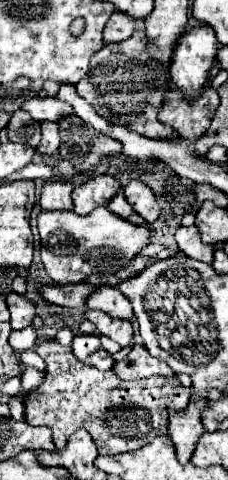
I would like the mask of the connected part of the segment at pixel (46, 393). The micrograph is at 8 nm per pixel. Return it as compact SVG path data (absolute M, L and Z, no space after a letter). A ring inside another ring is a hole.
M42 340L36 346L36 354L42 356L46 362L46 376L44 382L26 394L24 410L26 410L26 422L32 426L48 426L54 436L54 444L58 450L64 450L68 438L80 430L86 428L94 442L98 444L100 454L122 454L130 450L138 450L144 444L152 442L156 436L162 436L168 432L168 410L184 410L190 400L190 390L182 388L178 384L178 378L162 378L162 376L150 376L142 380L120 380L116 378L114 370L100 372L94 366L86 366L80 360L74 358L70 348L62 348L54 340Z

